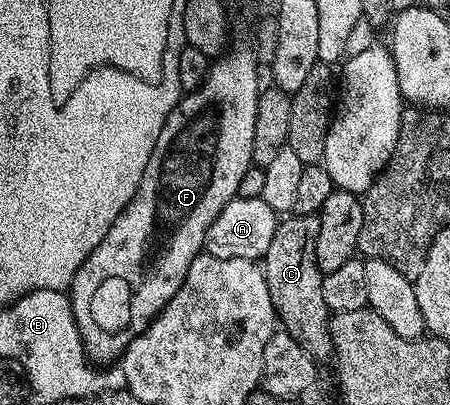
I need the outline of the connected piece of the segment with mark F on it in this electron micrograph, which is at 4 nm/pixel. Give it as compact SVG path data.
M227 48L209 66L209 74L202 84L198 86L198 89L187 92L179 100L177 107L170 112L164 127L160 131L160 139L156 139L152 159L148 159L148 167L144 167L144 175L140 179L140 187L134 193L134 197L126 204L124 211L116 219L116 223L112 223L112 227L108 231L108 235L104 235L100 247L96 247L96 251L92 251L92 255L88 255L88 259L84 259L80 271L76 271L68 290L68 296L72 303L76 327L82 336L86 355L91 361L95 363L117 362L121 358L123 351L132 343L132 339L136 339L150 326L150 322L158 316L158 312L170 302L172 295L176 295L176 291L180 291L180 287L188 275L188 267L192 267L192 259L196 259L198 254L203 252L206 232L212 225L213 220L220 215L220 211L223 211L229 201L238 196L240 179L244 176L244 171L248 171L252 164L252 134L256 132L256 103L260 92L258 61L254 58L253 51L255 52L255 50L250 49Z

